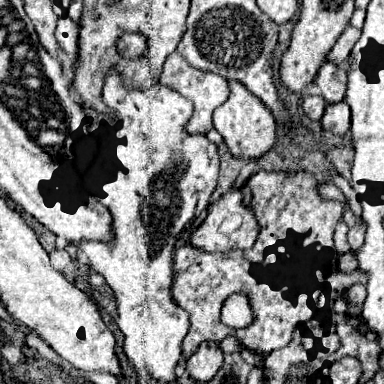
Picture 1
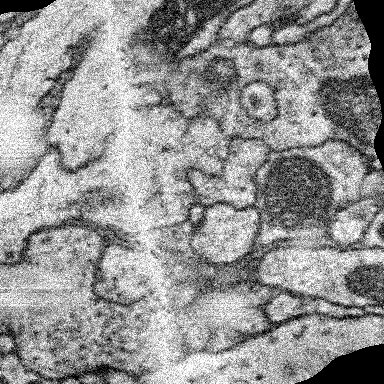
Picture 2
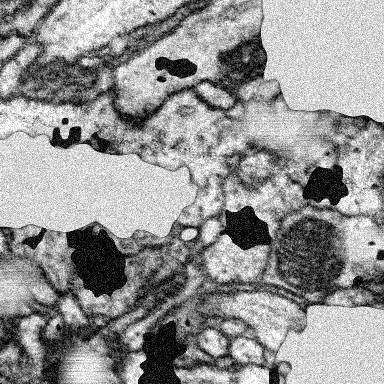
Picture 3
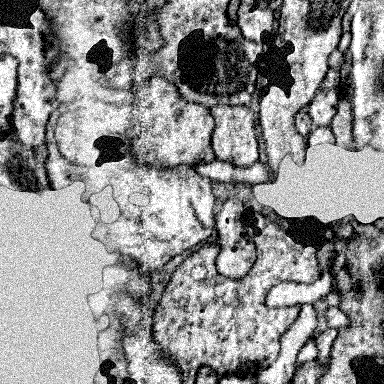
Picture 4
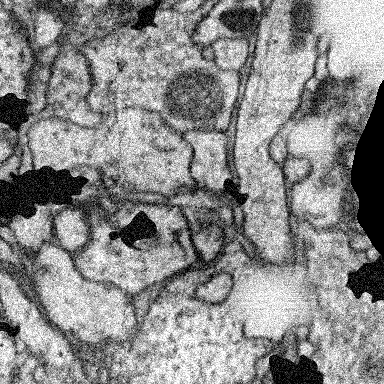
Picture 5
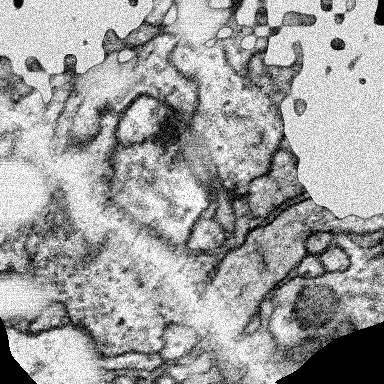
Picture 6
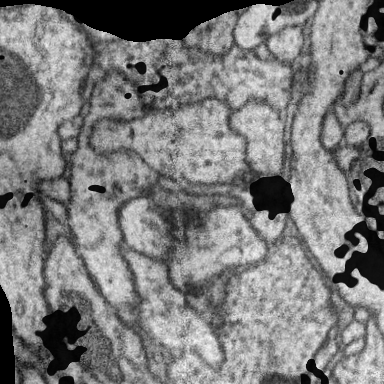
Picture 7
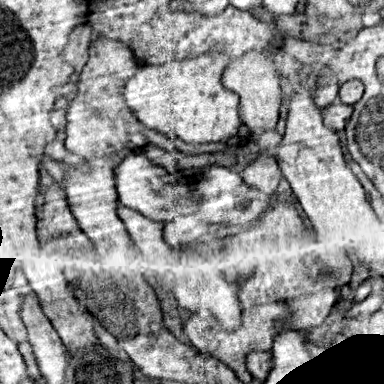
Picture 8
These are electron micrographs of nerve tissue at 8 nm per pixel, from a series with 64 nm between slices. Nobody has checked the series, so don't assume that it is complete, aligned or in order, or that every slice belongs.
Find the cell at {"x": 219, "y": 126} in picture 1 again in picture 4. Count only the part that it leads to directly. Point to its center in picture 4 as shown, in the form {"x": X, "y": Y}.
{"x": 234, "y": 143}

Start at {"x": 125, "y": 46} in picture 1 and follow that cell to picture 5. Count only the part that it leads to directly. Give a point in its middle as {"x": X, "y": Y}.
{"x": 154, "y": 65}

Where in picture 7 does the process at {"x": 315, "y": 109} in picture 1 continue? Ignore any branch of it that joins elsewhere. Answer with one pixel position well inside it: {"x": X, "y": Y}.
{"x": 333, "y": 132}

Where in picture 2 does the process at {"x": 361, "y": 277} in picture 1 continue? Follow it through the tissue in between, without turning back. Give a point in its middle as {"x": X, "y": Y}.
{"x": 92, "y": 380}

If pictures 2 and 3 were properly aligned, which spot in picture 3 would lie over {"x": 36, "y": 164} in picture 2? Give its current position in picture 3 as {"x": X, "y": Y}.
{"x": 98, "y": 89}

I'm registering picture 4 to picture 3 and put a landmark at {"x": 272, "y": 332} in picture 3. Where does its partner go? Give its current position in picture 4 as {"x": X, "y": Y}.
{"x": 301, "y": 87}

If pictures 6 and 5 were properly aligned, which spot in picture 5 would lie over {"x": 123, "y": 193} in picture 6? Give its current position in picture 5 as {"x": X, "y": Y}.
{"x": 129, "y": 282}

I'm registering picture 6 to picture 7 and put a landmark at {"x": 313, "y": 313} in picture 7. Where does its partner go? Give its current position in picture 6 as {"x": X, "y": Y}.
{"x": 169, "y": 327}

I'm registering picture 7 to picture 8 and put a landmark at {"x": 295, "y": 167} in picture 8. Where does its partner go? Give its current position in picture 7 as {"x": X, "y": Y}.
{"x": 301, "y": 208}

